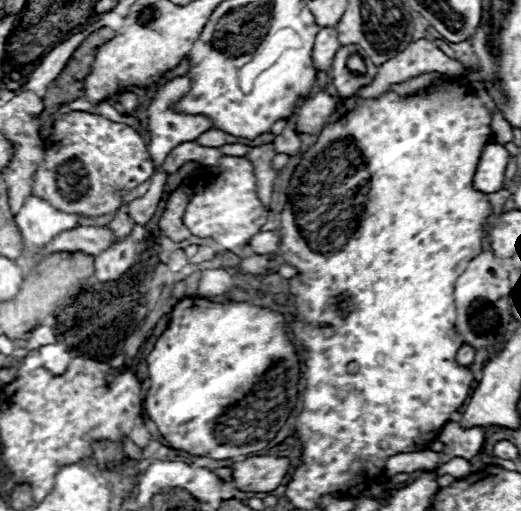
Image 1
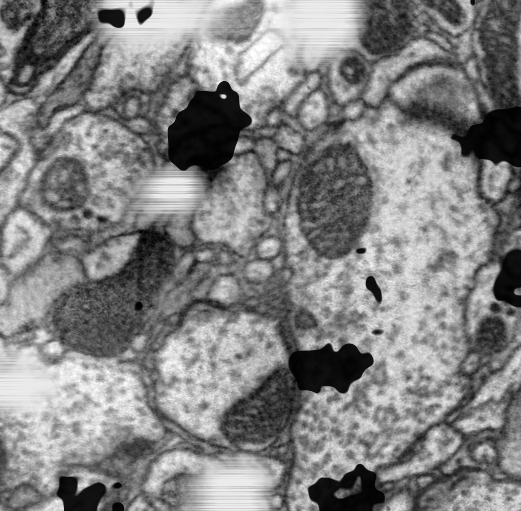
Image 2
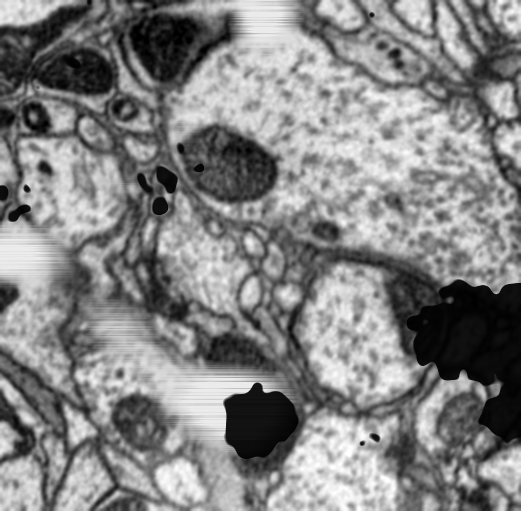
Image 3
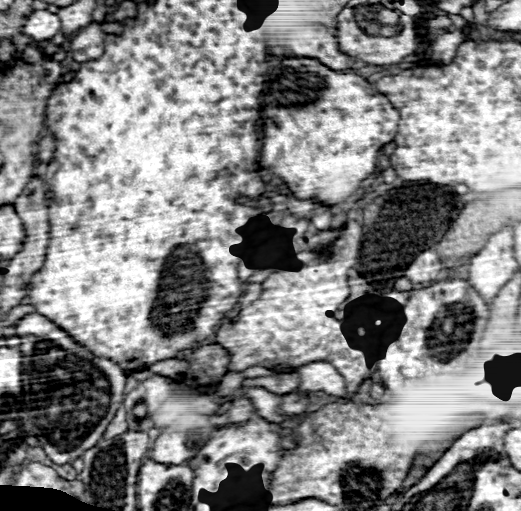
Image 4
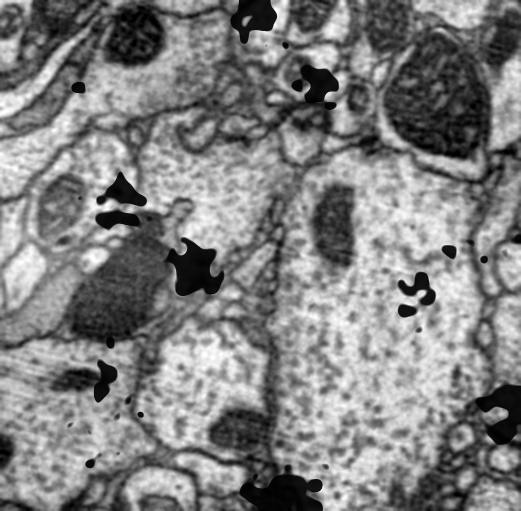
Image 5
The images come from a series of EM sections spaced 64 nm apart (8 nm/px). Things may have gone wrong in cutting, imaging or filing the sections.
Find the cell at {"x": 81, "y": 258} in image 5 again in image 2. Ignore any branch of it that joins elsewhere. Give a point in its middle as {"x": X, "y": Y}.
{"x": 109, "y": 260}

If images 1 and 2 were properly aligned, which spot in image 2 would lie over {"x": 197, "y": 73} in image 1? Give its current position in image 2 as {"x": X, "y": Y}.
{"x": 190, "y": 68}

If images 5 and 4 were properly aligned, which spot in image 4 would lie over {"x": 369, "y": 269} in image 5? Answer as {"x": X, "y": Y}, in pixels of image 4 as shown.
{"x": 151, "y": 237}

